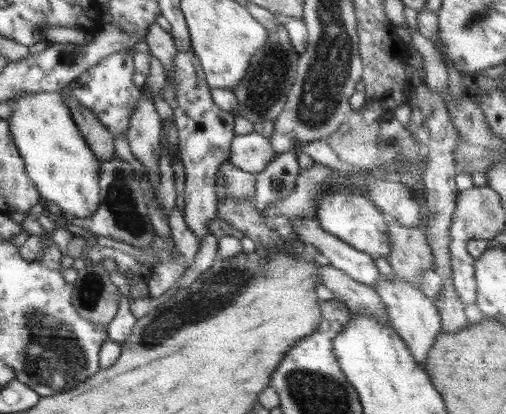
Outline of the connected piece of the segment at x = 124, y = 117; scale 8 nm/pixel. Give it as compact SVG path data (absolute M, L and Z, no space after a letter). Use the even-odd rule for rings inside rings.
M127 51L113 53L98 62L93 68L86 70L86 73L66 84L61 92L80 101L82 107L86 107L90 113L94 113L98 117L98 121L103 123L114 138L120 136L127 138L130 117L135 114L134 109L140 101L140 89L132 81L134 70L132 54Z

